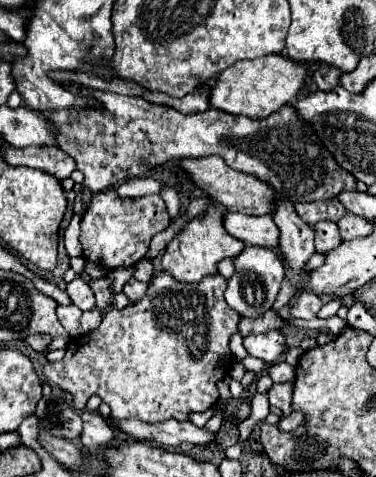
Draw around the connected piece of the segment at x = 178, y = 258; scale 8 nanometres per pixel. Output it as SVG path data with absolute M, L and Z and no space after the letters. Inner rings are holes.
M209 207L207 213L199 219L193 219L173 241L165 247L163 257L161 257L161 267L163 271L171 273L177 281L185 283L197 283L209 275L217 273L217 265L227 259L227 257L237 257L245 245L239 239L229 237L225 229L221 227L223 211L219 207Z

